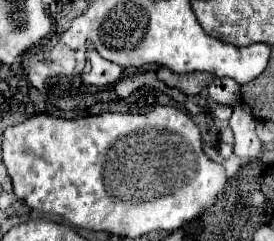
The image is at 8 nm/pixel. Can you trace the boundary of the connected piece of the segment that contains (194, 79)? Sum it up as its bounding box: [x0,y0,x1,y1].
[156,67,214,95]

